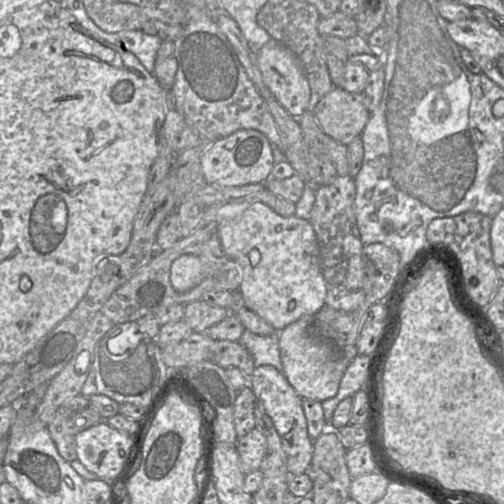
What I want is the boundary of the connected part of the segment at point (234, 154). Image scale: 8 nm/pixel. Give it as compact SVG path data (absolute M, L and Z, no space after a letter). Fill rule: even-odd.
M239 129L229 136L213 140L201 157L203 176L209 185L237 186L264 182L279 157L279 150L260 131Z

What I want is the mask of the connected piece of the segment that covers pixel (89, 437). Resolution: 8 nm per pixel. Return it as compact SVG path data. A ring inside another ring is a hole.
M105 421L83 430L75 436L77 460L100 479L118 483L129 472L132 456L138 448L137 435L117 430Z

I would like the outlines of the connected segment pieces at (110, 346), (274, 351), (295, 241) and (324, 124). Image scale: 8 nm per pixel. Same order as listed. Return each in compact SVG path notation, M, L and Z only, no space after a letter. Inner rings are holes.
M136 322L114 326L96 345L94 359L80 395L105 395L119 404L132 403L145 407L153 403L165 387L172 372L161 354L156 338L142 333Z
M245 330L238 342L252 355L256 367L271 365L283 372L278 334L263 336Z
M262 202L225 204L218 208L215 220L224 255L237 262L242 269L238 291L247 308L281 331L304 316L314 316L326 306L327 287L321 269L319 246L309 220L295 215L281 216Z
M334 86L330 92L324 95L312 113L325 134L345 145L361 135L371 115L364 105L362 92L348 92L340 86Z

